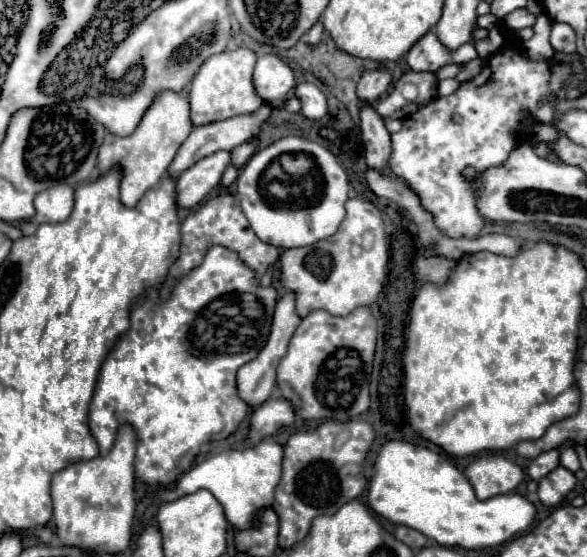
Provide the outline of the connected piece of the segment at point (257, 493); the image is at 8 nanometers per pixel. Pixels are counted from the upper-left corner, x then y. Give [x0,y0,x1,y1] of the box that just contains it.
[156,442,282,528]

